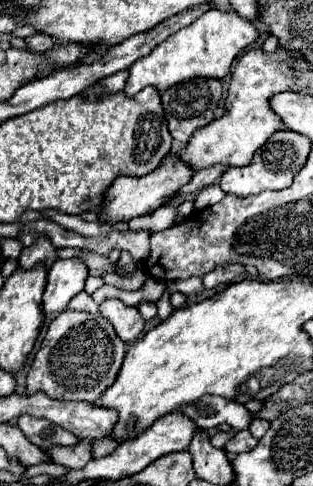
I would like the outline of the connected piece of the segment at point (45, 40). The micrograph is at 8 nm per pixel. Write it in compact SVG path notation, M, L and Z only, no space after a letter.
M33 34L33 36L25 38L25 44L33 52L47 52L55 44L55 40L51 36L47 36L47 34Z

